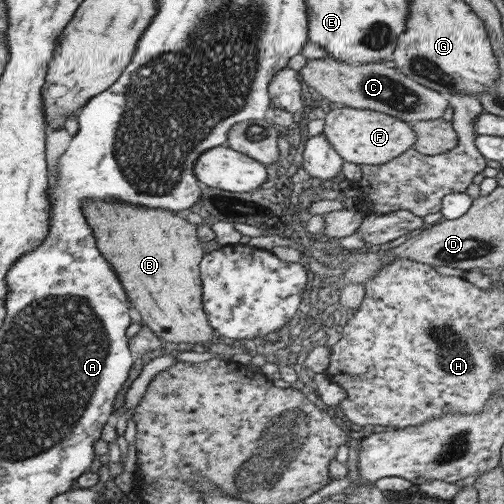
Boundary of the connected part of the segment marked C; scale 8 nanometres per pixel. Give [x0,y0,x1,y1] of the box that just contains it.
[298,56,449,125]

